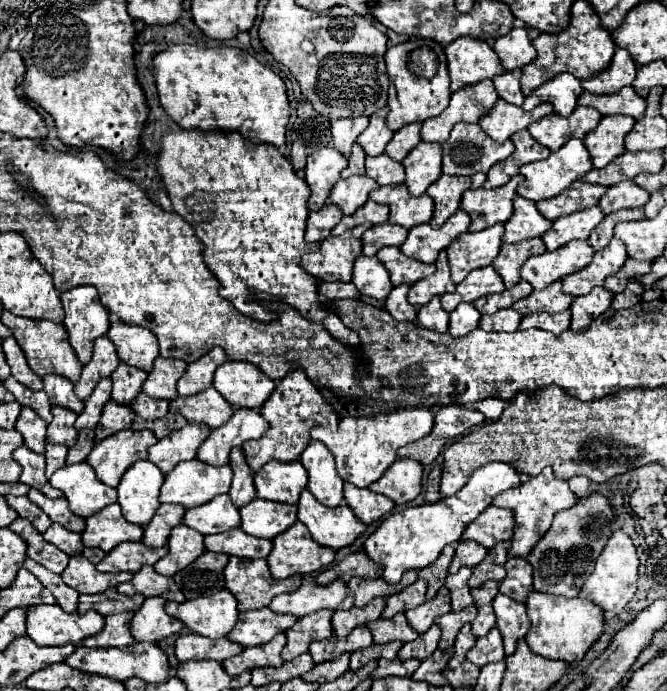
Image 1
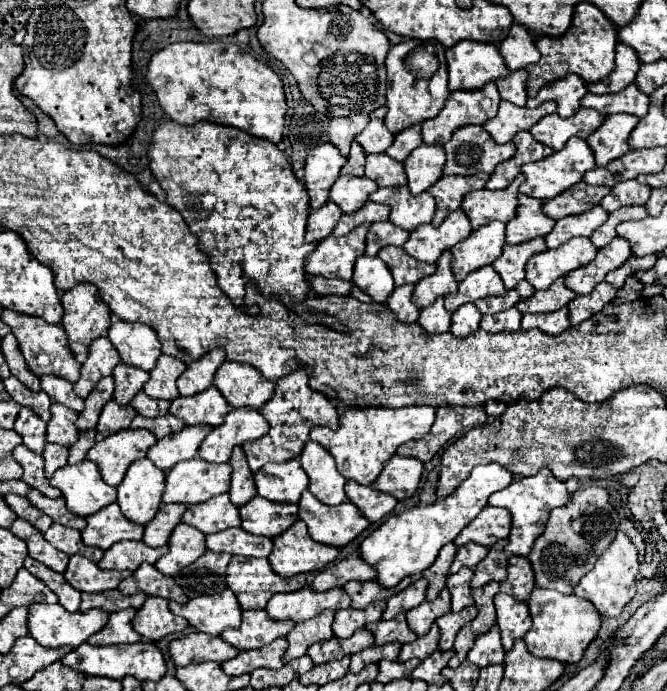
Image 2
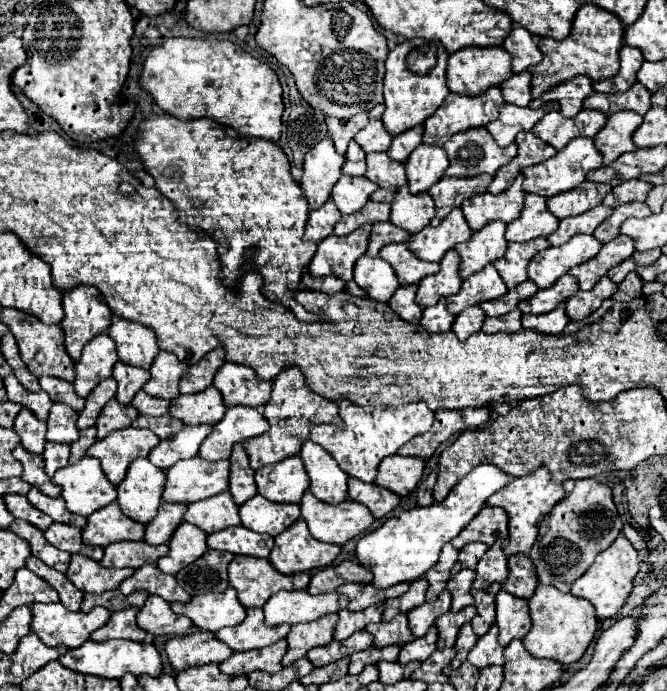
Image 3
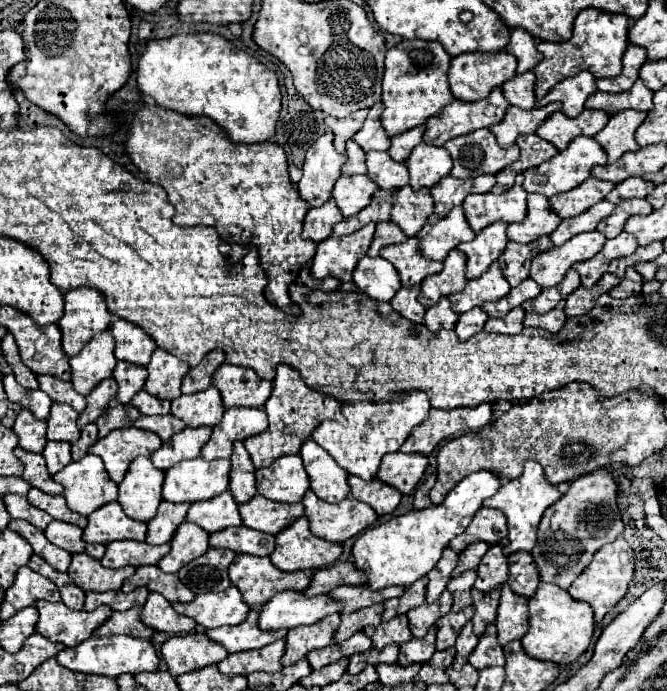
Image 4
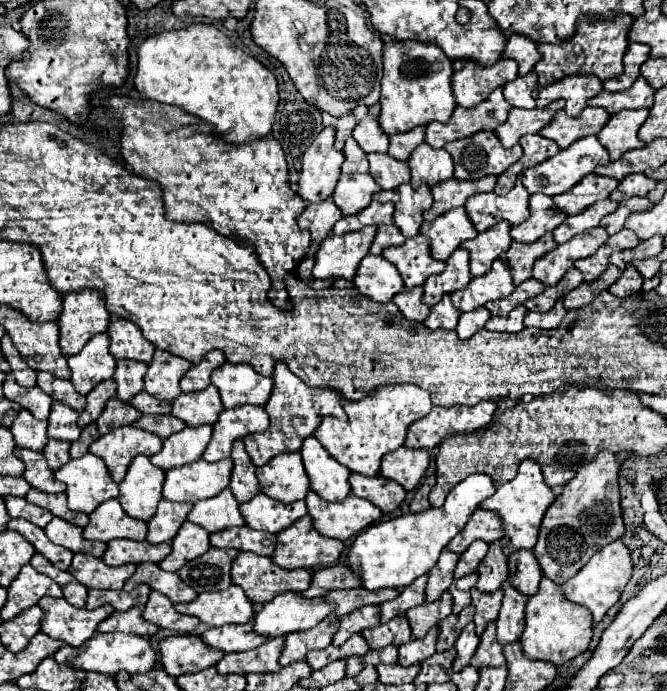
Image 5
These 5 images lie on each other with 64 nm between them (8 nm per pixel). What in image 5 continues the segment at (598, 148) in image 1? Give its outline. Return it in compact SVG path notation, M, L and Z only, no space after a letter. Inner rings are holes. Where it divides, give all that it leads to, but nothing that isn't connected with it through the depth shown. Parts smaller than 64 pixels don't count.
M624 110L608 120L608 124L598 134L600 144L610 152L610 160L618 160L624 152L644 146L638 140L638 130L648 118L648 110Z

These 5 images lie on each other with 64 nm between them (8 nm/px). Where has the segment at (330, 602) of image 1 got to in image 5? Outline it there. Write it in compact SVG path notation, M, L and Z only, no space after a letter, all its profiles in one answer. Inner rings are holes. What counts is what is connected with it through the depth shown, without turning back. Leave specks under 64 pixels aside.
M294 592L278 594L254 616L254 630L268 638L284 636L296 630L308 630L334 612L334 608L336 604L330 604L324 598L308 600Z

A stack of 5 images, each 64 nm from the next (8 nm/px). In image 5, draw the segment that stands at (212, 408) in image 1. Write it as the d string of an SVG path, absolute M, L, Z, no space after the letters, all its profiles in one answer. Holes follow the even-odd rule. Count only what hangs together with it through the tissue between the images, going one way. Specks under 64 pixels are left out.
M210 384L206 390L180 394L172 402L172 416L186 422L186 426L214 424L224 410L218 390Z

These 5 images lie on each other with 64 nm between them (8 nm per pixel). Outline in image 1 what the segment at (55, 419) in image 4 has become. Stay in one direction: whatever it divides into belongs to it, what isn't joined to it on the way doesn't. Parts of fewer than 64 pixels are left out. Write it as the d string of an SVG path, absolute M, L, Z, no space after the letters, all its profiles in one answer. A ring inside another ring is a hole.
M52 406L52 416L54 420L48 424L48 442L54 444L64 444L64 446L74 446L76 444L76 428L74 428L74 420L76 420L76 412L62 408L62 406Z

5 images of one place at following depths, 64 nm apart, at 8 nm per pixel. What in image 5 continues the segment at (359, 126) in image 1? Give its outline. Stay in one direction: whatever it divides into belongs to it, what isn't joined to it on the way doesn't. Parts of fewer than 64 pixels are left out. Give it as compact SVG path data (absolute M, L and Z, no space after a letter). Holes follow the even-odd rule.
M348 114L342 118L330 118L330 122L326 126L332 126L336 130L336 142L334 142L336 150L344 148L344 142L352 136L352 130L356 128L356 124L358 124L358 120L354 114Z

